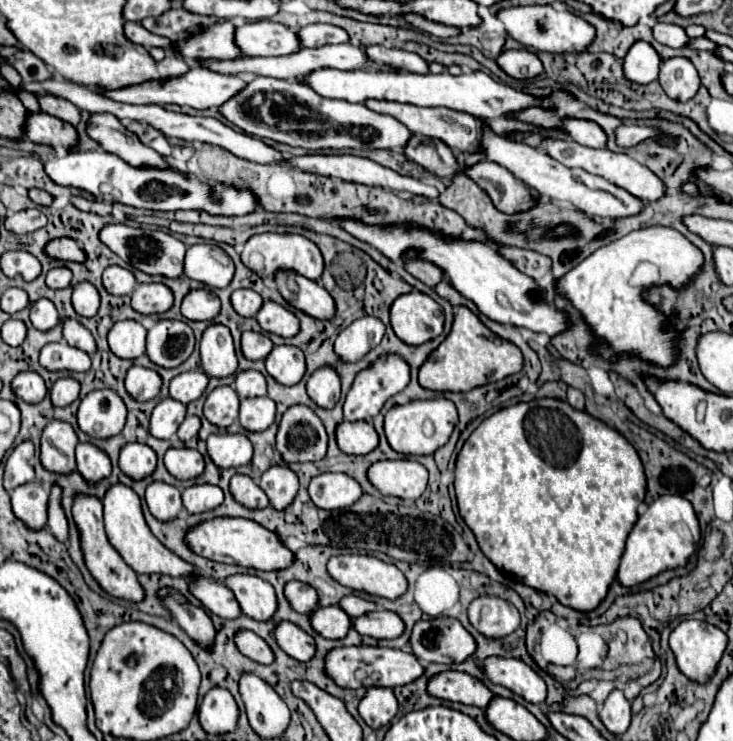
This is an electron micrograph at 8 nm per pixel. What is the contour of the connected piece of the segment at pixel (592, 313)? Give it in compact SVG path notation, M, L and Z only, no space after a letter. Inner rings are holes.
M646 227L632 231L586 257L570 275L566 275L566 279L558 281L558 293L566 295L572 305L582 311L594 333L606 343L602 347L606 355L630 351L632 355L666 367L670 365L670 359L674 359L674 339L662 331L662 315L658 315L654 307L642 303L640 291L630 285L630 277L638 263L650 261L660 271L660 283L682 283L686 275L694 275L694 271L702 267L702 259L702 253L678 231L668 227Z

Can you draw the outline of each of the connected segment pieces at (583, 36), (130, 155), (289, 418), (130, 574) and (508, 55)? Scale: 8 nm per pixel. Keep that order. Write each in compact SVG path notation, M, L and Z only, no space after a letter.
M564 3L554 5L532 5L532 7L512 7L498 13L506 31L512 39L520 41L526 47L534 47L538 51L564 53L564 51L584 51L594 39L594 27L590 27L584 19L570 13Z
M92 113L86 133L104 151L116 153L118 157L126 159L126 163L134 163L136 167L142 167L142 163L150 163L150 167L168 167L160 153L142 145L138 137L110 113Z
M292 405L280 419L276 447L286 463L318 461L326 455L326 429L308 405Z
M76 493L74 505L72 505L72 515L74 515L74 521L82 535L82 551L84 551L86 567L90 569L94 579L100 583L100 587L106 593L110 593L112 597L120 597L120 599L134 601L134 603L142 601L144 591L136 579L136 571L130 571L130 567L126 567L126 561L118 555L118 551L114 551L114 547L110 547L110 541L106 539L104 519L102 519L102 501L94 495Z
M526 49L504 51L496 61L500 69L514 79L530 79L542 73L542 61L536 57L536 53L530 53Z

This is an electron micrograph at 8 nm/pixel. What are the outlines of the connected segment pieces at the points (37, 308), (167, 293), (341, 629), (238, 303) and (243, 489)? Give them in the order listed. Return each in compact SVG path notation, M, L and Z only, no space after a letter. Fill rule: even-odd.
M38 299L36 303L32 303L30 321L40 331L48 331L50 327L54 327L58 323L58 311L54 303L50 303L50 299Z
M138 283L132 293L132 307L138 313L164 313L172 301L174 295L164 283Z
M338 605L320 607L318 611L314 611L314 615L310 615L310 621L314 631L326 639L344 639L352 627L350 617Z
M236 289L232 293L230 301L232 301L232 307L236 309L238 315L254 317L258 313L258 309L260 309L264 299L256 291L252 291L252 289Z
M236 473L230 481L230 491L238 503L250 509L264 509L268 507L266 493L248 477L242 473Z

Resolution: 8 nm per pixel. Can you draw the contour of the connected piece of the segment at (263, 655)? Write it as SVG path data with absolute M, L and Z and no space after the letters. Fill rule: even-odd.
M240 631L238 635L236 635L236 645L238 645L238 649L246 655L246 657L250 657L252 661L256 661L256 663L262 663L262 665L270 665L270 663L274 663L274 651L270 649L270 645L262 639L262 637L258 637L258 635L254 635L252 631Z

